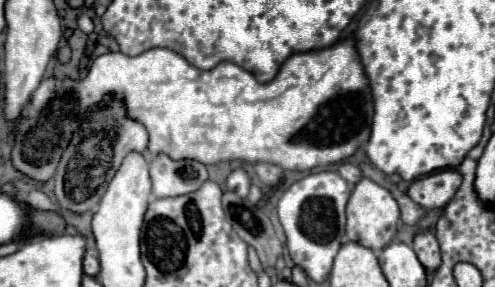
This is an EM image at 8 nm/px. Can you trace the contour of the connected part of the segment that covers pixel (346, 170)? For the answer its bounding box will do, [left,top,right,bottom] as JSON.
[338,163,362,185]

